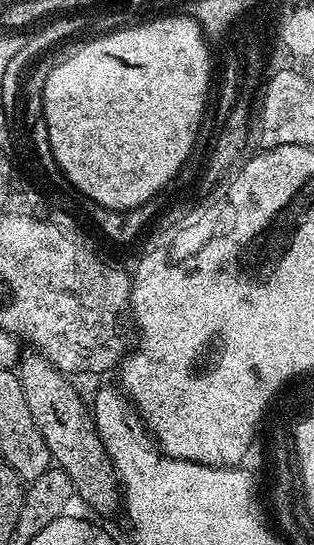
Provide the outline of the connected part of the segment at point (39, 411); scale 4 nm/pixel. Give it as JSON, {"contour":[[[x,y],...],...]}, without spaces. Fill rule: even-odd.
{"contour":[[[38,352],[24,353],[17,363],[19,383],[25,392],[25,404],[29,404],[29,412],[33,416],[33,424],[37,424],[37,432],[45,440],[49,448],[54,465],[64,470],[71,481],[72,491],[87,506],[107,514],[110,510],[119,510],[121,506],[121,487],[119,478],[115,475],[115,465],[111,463],[111,457],[107,455],[107,449],[103,447],[103,441],[99,439],[99,433],[95,430],[95,419],[92,411],[79,399],[75,386],[70,377],[58,370],[45,355]]]}

